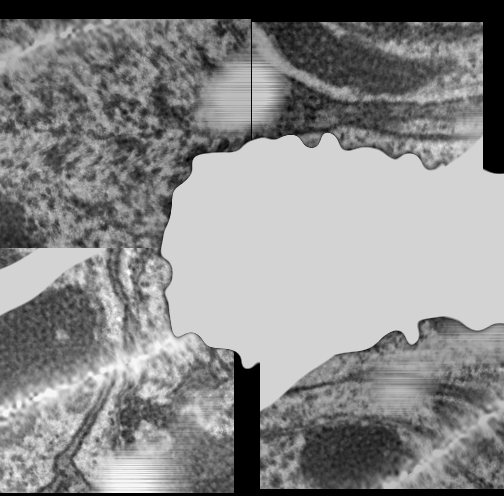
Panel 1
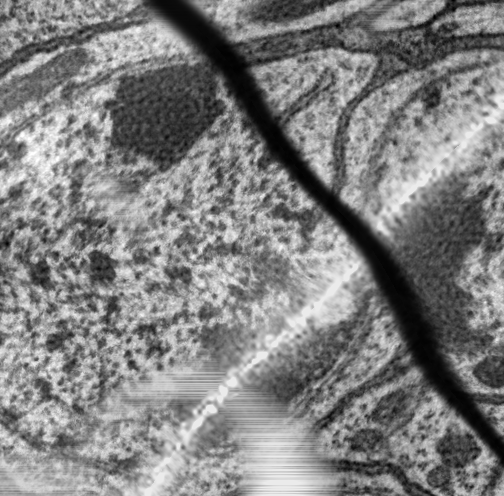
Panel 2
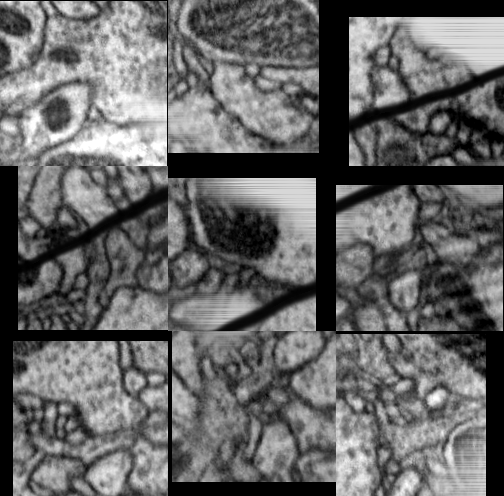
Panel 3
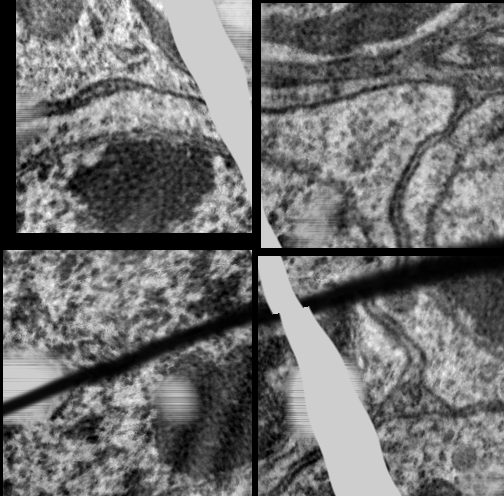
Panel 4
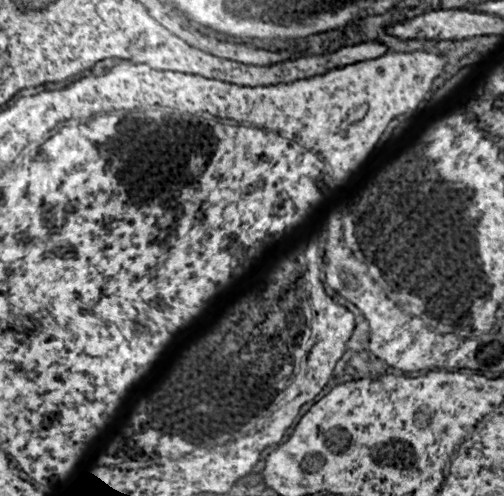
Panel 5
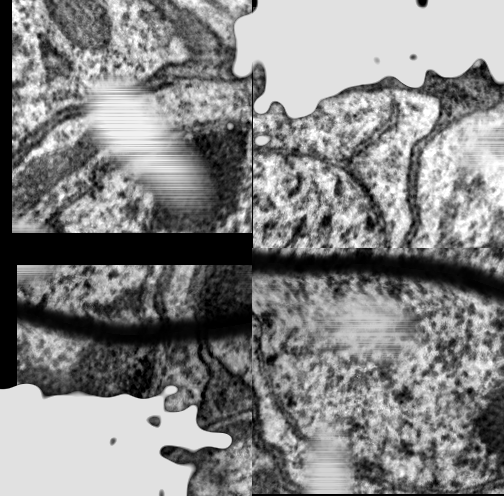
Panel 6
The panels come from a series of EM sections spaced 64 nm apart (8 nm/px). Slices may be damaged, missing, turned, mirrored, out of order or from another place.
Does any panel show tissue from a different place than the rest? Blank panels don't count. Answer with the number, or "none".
3

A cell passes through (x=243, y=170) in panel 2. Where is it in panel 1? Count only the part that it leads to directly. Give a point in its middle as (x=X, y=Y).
(x=124, y=126)

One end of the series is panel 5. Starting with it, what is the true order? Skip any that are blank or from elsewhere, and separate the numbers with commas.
5, 4, 1, 2, 6

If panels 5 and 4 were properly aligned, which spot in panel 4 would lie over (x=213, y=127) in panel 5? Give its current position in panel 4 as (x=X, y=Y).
(x=211, y=155)

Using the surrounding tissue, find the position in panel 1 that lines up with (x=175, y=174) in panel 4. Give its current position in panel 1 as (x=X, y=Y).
(x=332, y=457)

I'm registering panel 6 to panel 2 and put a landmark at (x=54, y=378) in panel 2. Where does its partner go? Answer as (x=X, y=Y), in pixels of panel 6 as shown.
(x=359, y=400)

